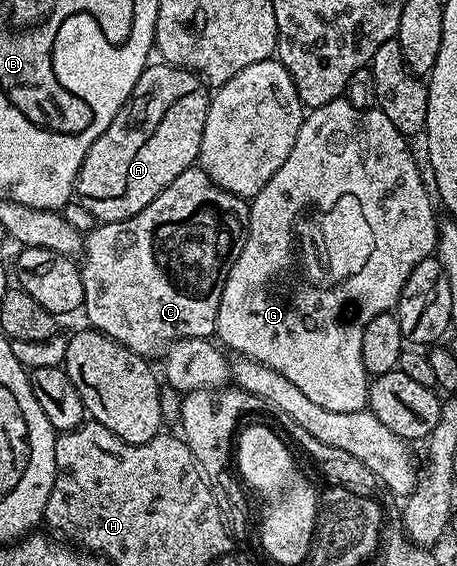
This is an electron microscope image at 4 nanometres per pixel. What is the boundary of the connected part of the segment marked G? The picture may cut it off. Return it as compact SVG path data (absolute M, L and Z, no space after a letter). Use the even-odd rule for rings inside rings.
M341 98L326 102L326 106L311 109L298 130L298 138L294 142L294 150L290 150L290 158L286 158L286 162L278 166L278 174L274 174L274 178L270 178L270 182L262 186L260 193L251 197L248 210L248 237L244 239L242 254L238 254L226 278L222 302L218 302L215 335L220 336L219 343L225 349L233 348L233 353L249 356L251 360L270 366L270 370L278 370L278 374L282 374L282 378L290 378L290 382L294 382L294 386L298 386L298 390L302 390L306 398L310 398L317 406L335 410L338 414L354 414L367 409L370 377L362 366L362 334L368 323L378 318L378 314L392 312L395 309L402 294L402 286L406 278L410 278L410 270L414 270L418 262L429 259L436 250L436 239L440 233L438 215L436 216L435 210L432 209L433 197L430 195L429 185L428 188L424 185L424 176L420 173L420 168L416 165L416 156L408 144L411 144L409 137L403 136L394 126L394 122L390 122L390 118L386 118L386 114L382 114L377 107L358 110L350 106L348 100ZM328 238L336 250L344 246L344 270L334 266L328 252L330 246L326 244Z

